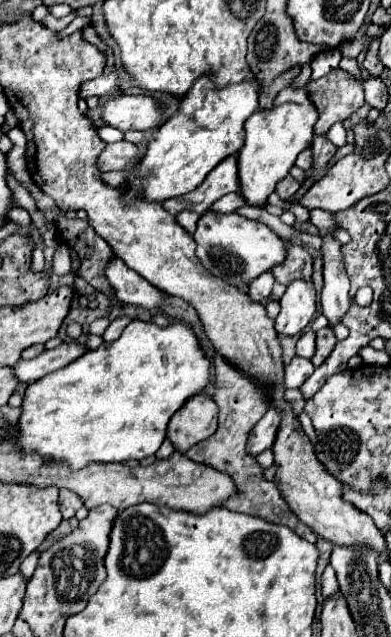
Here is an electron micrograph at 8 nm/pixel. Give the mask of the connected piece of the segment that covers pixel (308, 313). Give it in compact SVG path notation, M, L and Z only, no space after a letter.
M295 280L281 298L281 312L275 318L275 330L283 336L299 334L315 316L315 290L311 282Z

